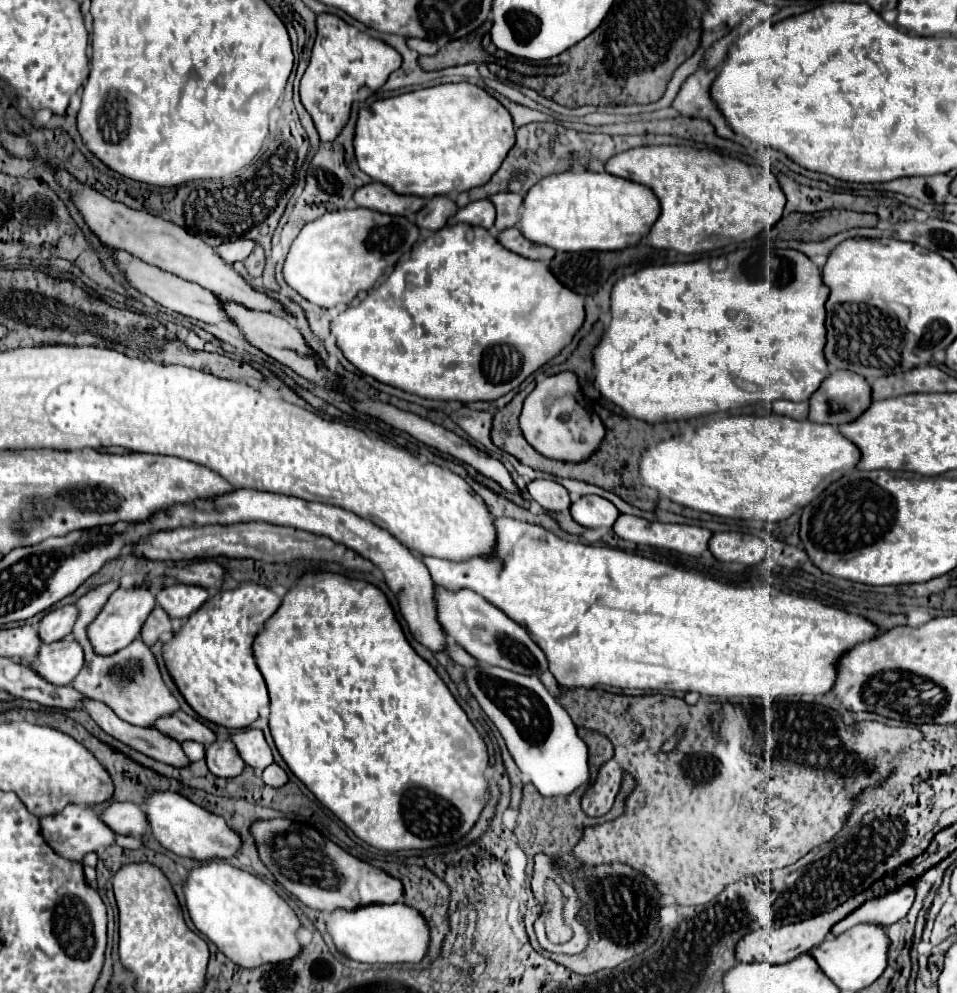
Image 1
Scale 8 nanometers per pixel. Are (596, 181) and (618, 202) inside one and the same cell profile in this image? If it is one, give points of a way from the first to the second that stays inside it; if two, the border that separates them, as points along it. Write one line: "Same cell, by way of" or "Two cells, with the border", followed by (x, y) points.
Same cell, by way of (615, 192)

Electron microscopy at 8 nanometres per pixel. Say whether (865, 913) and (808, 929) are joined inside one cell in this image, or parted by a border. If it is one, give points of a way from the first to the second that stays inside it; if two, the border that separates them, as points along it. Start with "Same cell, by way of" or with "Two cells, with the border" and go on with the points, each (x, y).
Two cells, with the border (829, 934), (831, 928), (839, 920), (843, 920), (853, 910), (872, 900), (873, 896)

